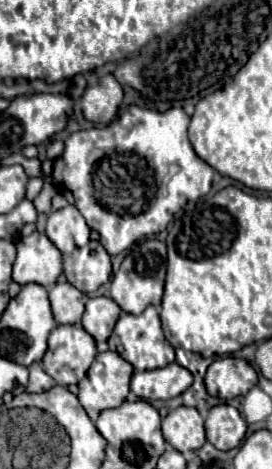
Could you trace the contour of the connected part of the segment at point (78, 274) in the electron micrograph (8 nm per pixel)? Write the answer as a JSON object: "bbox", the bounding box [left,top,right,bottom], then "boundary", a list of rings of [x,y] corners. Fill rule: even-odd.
{"bbox":[63,240,111,294],"boundary":[[[89,240],[83,248],[75,248],[75,252],[71,252],[69,256],[63,258],[63,274],[71,286],[81,290],[83,294],[93,294],[101,284],[105,284],[111,278],[109,254],[101,242]]]}

